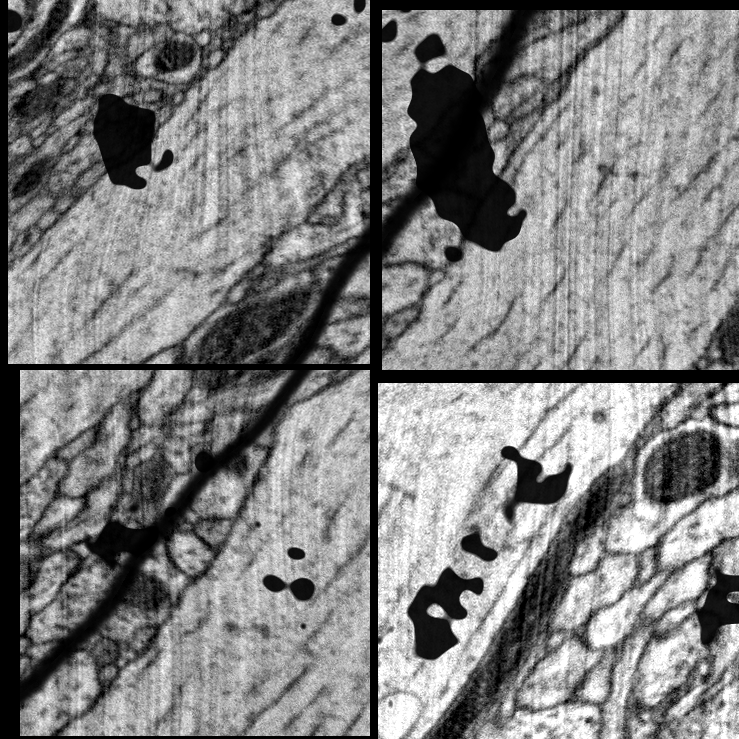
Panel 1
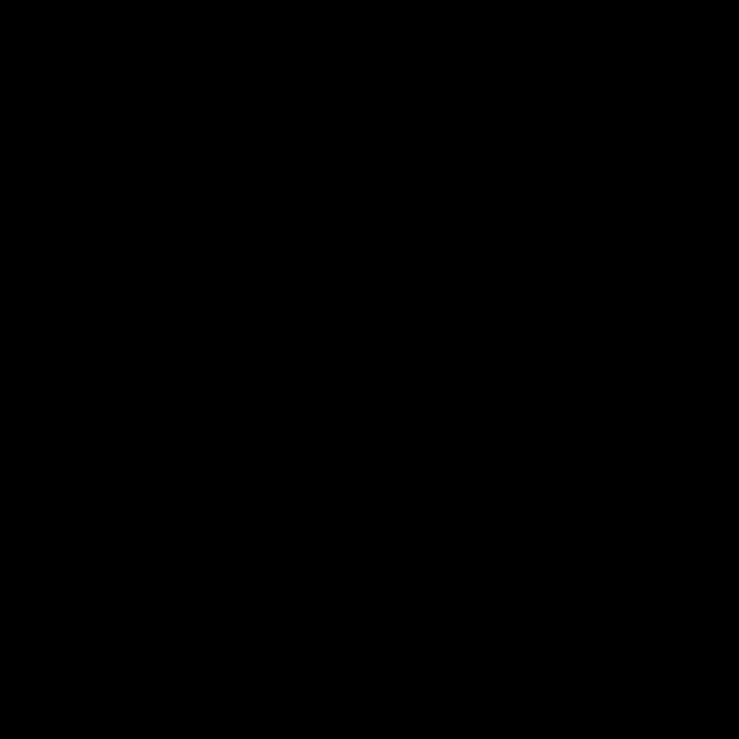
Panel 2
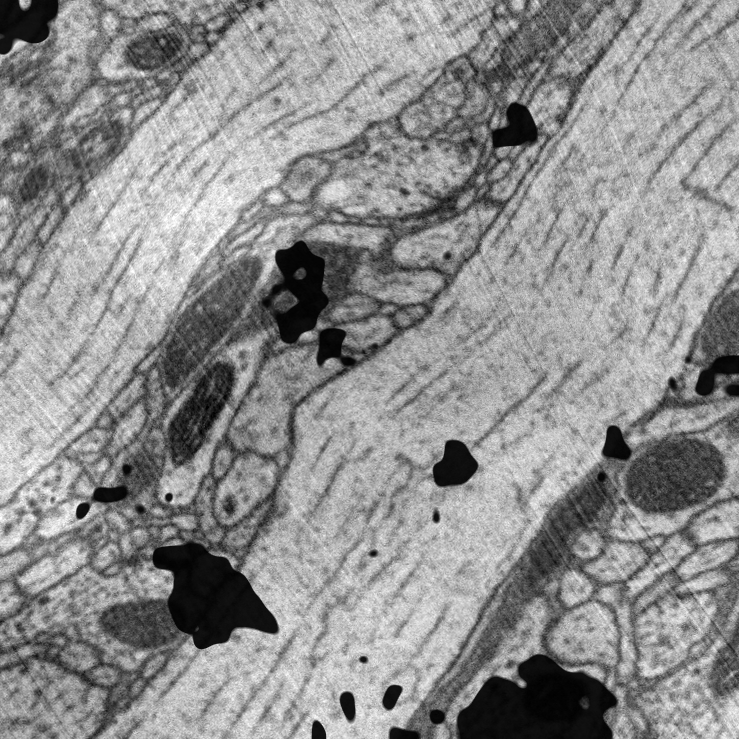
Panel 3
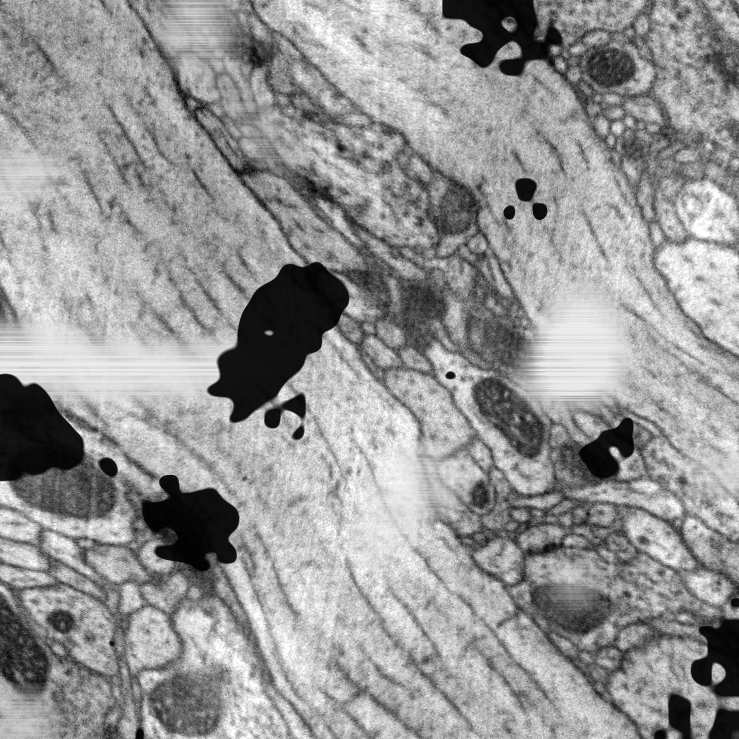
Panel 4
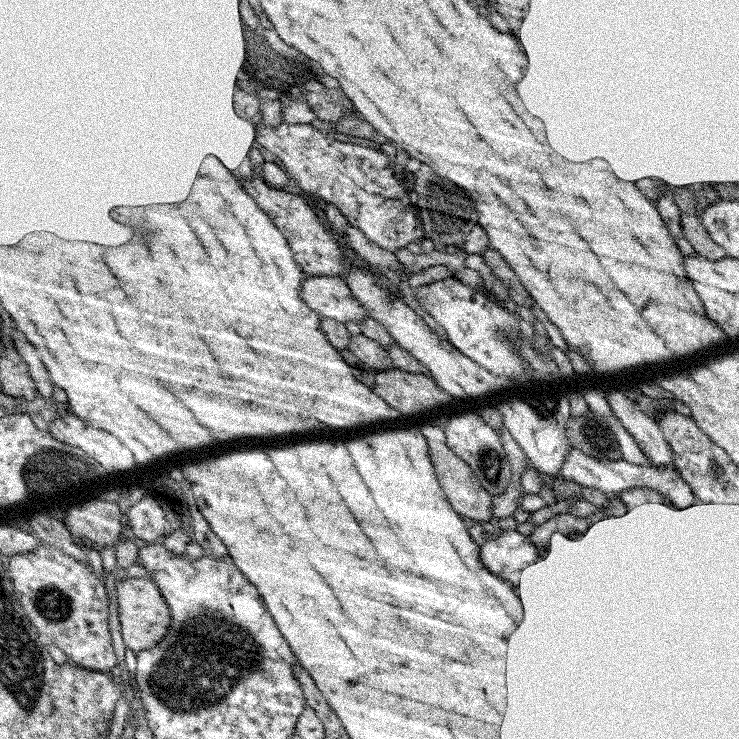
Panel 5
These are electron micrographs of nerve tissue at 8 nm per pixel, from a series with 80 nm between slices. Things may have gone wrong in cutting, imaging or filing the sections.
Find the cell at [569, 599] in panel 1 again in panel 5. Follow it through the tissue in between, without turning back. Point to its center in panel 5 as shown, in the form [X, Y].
[98, 522]

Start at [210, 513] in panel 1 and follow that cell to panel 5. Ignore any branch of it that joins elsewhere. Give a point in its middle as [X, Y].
[466, 434]

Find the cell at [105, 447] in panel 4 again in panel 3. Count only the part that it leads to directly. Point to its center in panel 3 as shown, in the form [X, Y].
[674, 420]

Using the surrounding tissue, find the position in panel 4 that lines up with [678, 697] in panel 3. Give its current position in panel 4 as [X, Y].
[71, 689]

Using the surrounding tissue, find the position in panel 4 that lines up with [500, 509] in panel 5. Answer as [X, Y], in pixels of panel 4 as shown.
[483, 522]

